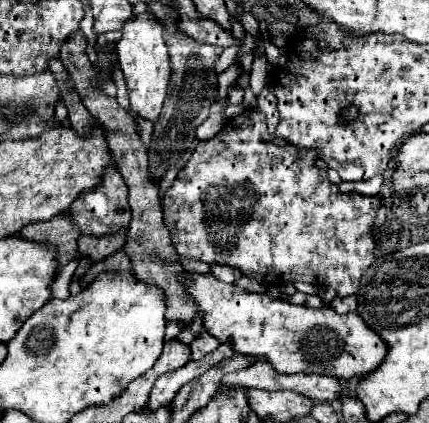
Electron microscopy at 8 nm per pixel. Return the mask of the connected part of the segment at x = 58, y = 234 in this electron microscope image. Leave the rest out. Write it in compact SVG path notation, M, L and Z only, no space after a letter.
M60 214L60 216L54 216L54 218L46 220L46 222L24 226L18 232L18 238L38 242L38 244L52 244L56 248L56 262L58 262L58 268L54 272L54 276L56 276L60 272L60 268L74 258L74 254L76 254L76 238L80 238L80 234L76 232L74 224L70 222L70 216Z

